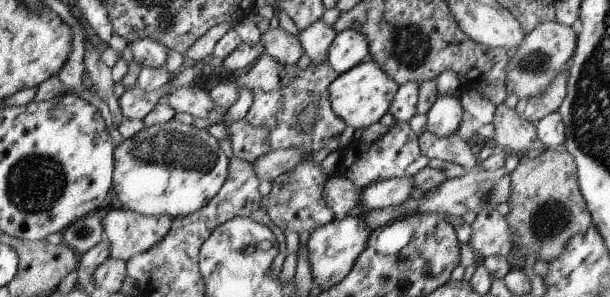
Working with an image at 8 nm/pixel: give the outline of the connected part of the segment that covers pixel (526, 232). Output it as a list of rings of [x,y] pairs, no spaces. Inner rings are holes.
[[[564,144],[553,149],[546,148],[533,159],[518,156],[518,164],[510,173],[509,179],[509,195],[506,202],[509,212],[504,218],[511,231],[511,245],[513,245],[511,249],[521,261],[527,255],[533,254],[535,261],[543,260],[549,263],[563,253],[563,245],[567,245],[567,239],[575,237],[577,233],[585,233],[592,226],[591,216],[577,185],[573,156],[565,149]]]

